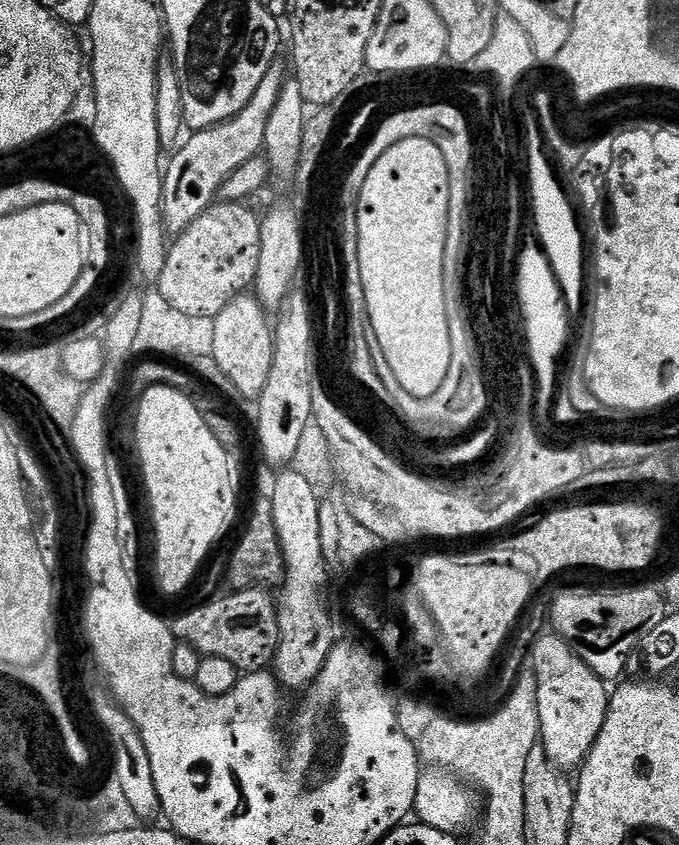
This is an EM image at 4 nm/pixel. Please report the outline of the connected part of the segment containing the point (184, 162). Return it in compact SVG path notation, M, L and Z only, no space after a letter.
M279 63L266 70L266 78L262 78L258 90L254 90L254 98L246 102L246 106L237 116L231 116L213 128L201 128L195 131L188 140L172 154L172 160L164 168L163 198L161 212L164 215L165 229L174 236L180 235L193 224L208 208L211 208L221 191L223 184L244 163L261 155L266 138L266 122L270 122L270 114L278 104L280 91L286 79L286 73L280 69Z

